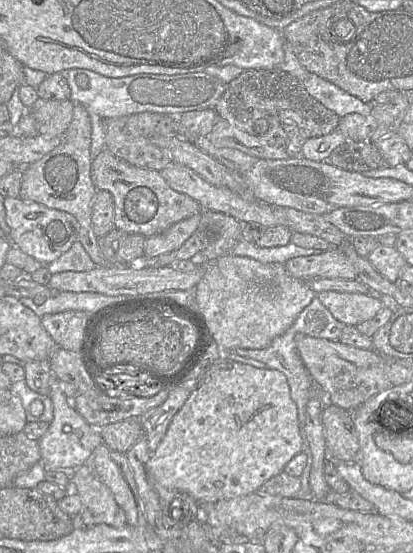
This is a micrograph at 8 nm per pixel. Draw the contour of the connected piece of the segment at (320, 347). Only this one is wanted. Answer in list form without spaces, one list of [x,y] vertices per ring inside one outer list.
[[[297,333],[294,339],[304,365],[313,381],[322,389],[327,403],[353,412],[392,386],[384,371],[387,359],[373,349],[359,349],[340,341],[314,338],[303,333]]]

